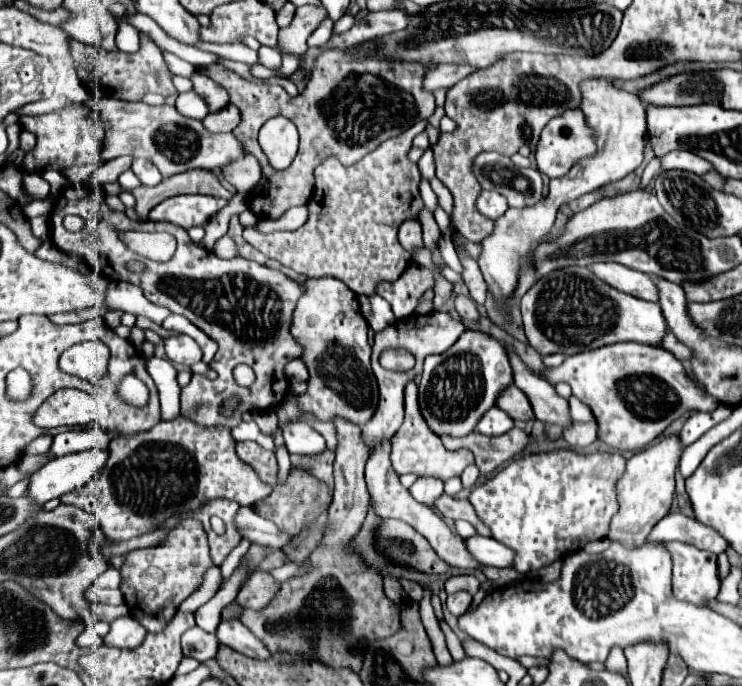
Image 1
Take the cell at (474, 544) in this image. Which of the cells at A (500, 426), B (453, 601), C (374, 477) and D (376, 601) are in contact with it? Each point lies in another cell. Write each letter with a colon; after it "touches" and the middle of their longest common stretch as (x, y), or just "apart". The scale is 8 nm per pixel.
A: apart
B: apart
C: touches (471, 553)
D: apart

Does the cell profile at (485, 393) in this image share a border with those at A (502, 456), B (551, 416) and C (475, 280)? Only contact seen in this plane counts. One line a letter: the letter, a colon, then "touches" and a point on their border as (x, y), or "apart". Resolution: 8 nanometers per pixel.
A: touches (457, 436)
B: touches (510, 364)
C: apart

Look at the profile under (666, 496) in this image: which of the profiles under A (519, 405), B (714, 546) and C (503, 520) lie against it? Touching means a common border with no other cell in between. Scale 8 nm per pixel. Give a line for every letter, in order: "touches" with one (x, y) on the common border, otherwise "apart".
A: apart
B: touches (656, 524)
C: touches (616, 496)

